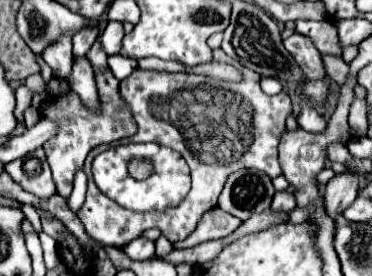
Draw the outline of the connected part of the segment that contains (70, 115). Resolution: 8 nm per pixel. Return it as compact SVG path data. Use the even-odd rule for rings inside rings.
M109 68L97 72L95 82L97 82L97 94L99 94L99 102L101 102L101 112L89 110L73 90L67 92L65 96L49 96L49 100L45 102L47 106L43 108L43 116L55 118L55 122L59 122L59 126L61 126L57 130L55 138L47 140L43 144L43 148L47 154L47 162L53 170L57 194L63 198L69 198L69 194L73 190L73 178L75 178L77 170L83 168L87 154L95 146L133 136L137 132L135 118L119 94L119 80L113 76L113 72Z

